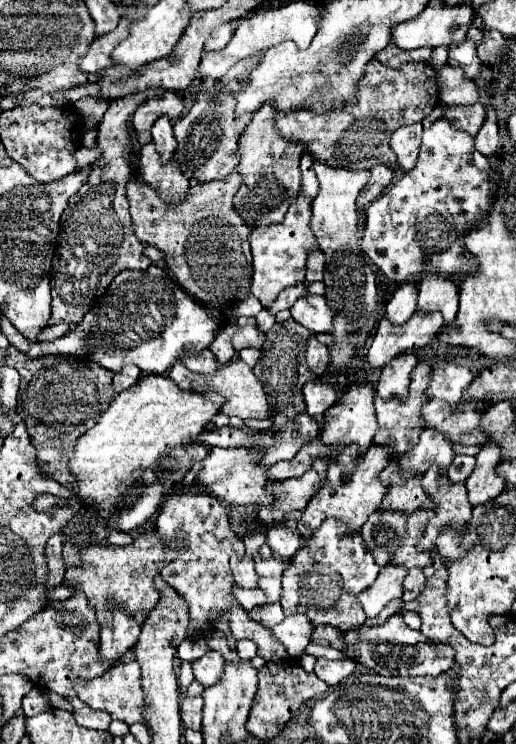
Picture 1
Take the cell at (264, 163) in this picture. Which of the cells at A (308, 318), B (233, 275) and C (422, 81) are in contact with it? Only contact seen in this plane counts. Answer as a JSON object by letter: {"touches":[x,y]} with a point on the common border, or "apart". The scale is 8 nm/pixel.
{"A":"apart","B":{"touches":[233,202]},"C":{"touches":[285,137]}}

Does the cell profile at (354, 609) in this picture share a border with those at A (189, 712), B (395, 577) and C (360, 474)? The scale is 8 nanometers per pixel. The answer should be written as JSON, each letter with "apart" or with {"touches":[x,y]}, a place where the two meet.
{"A":"apart","B":{"touches":[362,591]},"C":{"touches":[339,523]}}

